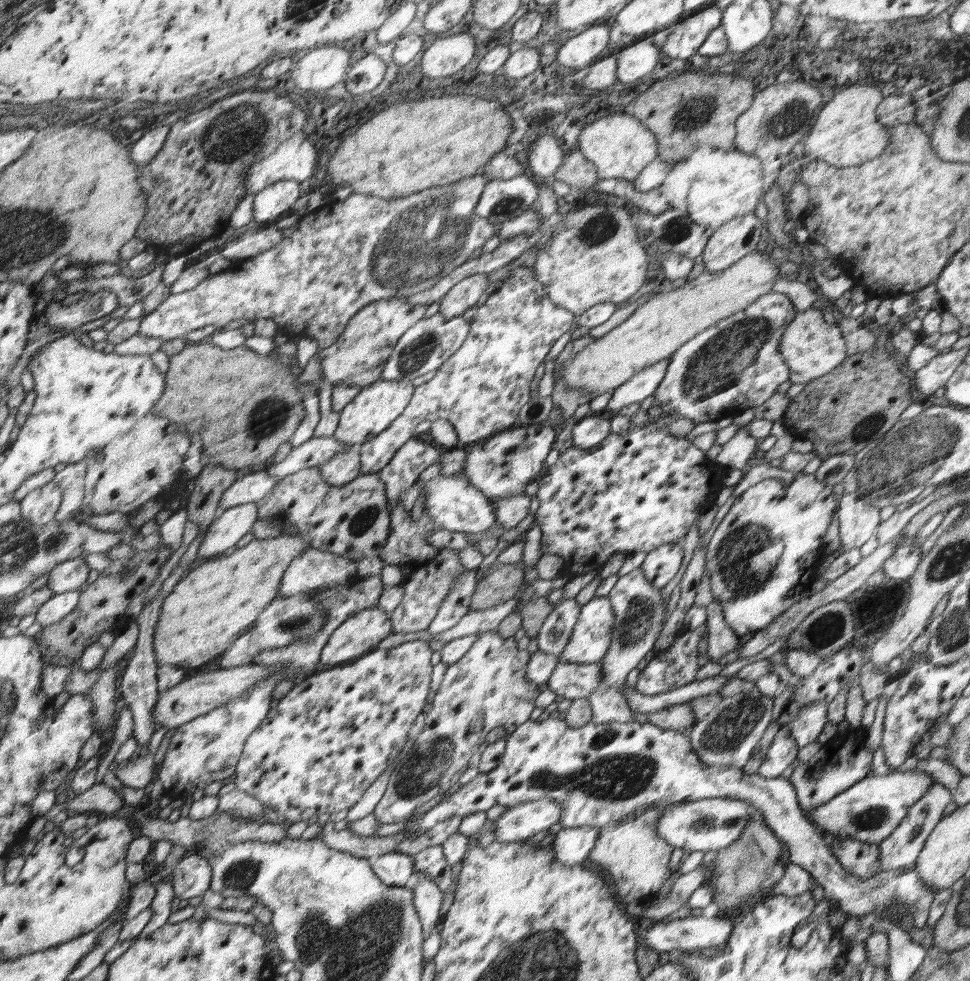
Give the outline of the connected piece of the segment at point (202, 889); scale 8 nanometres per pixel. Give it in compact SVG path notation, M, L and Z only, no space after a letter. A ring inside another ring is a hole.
M191 854L176 869L168 872L173 876L175 895L182 899L197 902L211 889L214 878L214 866L205 857Z

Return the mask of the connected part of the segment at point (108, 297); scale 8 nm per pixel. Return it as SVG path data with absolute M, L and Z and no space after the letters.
M102 290L102 292L87 295L77 304L63 306L54 303L46 310L49 326L53 330L63 328L76 328L94 320L100 320L104 316L110 316L120 306L120 298L116 292Z

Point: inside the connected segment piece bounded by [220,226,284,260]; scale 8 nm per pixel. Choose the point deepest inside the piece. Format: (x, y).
(255, 242)

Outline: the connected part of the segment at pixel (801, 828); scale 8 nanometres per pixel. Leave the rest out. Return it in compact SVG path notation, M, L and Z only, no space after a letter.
M548 718L543 722L532 720L524 722L505 739L505 754L498 766L488 773L479 773L476 778L461 786L459 790L446 797L439 804L430 808L426 813L416 818L409 819L405 832L428 832L430 828L438 825L446 818L458 816L461 819L474 812L486 812L492 806L501 804L505 807L520 805L525 802L550 799L564 805L564 812L560 823L562 828L574 828L581 826L602 827L610 822L616 822L634 813L637 809L650 807L666 807L674 802L700 800L714 797L732 797L744 799L755 806L757 812L767 822L768 828L773 832L774 838L782 842L786 848L786 860L804 868L810 873L814 881L824 888L828 899L839 902L839 908L850 915L866 914L876 908L890 906L890 904L908 904L914 912L913 926L922 929L930 906L934 902L934 896L939 892L920 879L916 869L904 874L896 875L894 870L880 871L878 875L864 879L858 875L852 875L839 864L828 846L828 840L822 835L822 830L815 827L810 819L800 809L796 787L790 780L782 777L766 779L758 774L751 776L737 769L722 769L720 766L706 766L700 762L698 756L691 750L691 738L688 733L675 730L664 730L662 727L645 724L610 722L609 724L596 725L588 722L580 728L567 727L565 721L558 718Z

